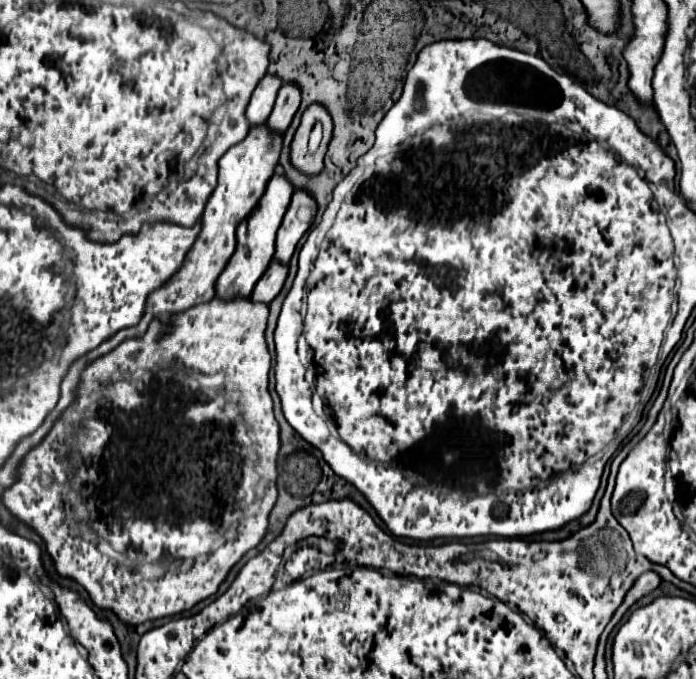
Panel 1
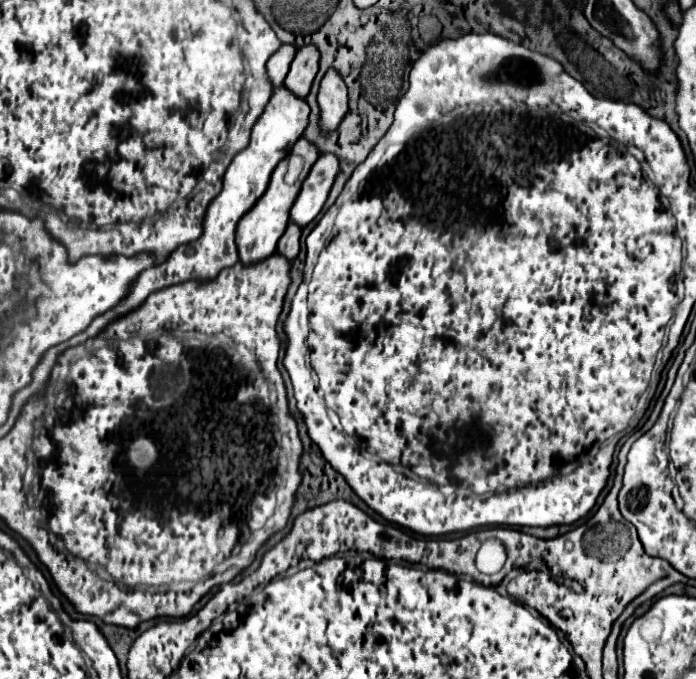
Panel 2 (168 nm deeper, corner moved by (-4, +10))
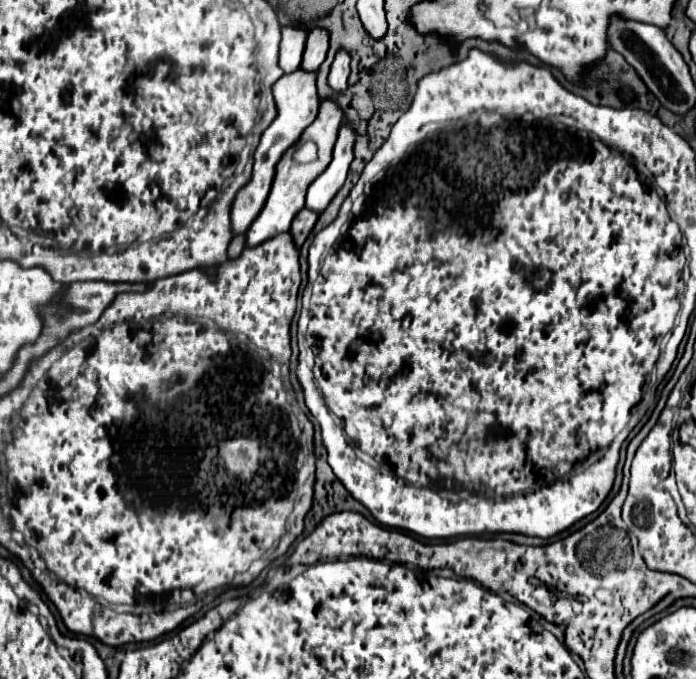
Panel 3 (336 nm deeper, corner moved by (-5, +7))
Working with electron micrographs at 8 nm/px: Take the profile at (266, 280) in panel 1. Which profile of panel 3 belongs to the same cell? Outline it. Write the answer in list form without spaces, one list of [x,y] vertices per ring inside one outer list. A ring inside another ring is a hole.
[[[301,209],[301,211],[295,215],[289,233],[291,233],[291,237],[293,237],[293,241],[295,241],[297,247],[301,247],[301,245],[305,243],[305,239],[307,239],[307,235],[309,235],[309,231],[313,229],[315,221],[317,221],[317,213],[307,211],[307,209]]]

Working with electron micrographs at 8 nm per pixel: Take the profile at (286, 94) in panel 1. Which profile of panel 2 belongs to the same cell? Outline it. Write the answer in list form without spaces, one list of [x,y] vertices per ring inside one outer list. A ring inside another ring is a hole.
[[[308,44],[304,48],[298,48],[296,58],[290,66],[290,72],[284,80],[284,86],[288,90],[292,90],[296,96],[306,98],[312,86],[312,80],[318,72],[318,60],[320,60],[320,52],[314,44]]]

